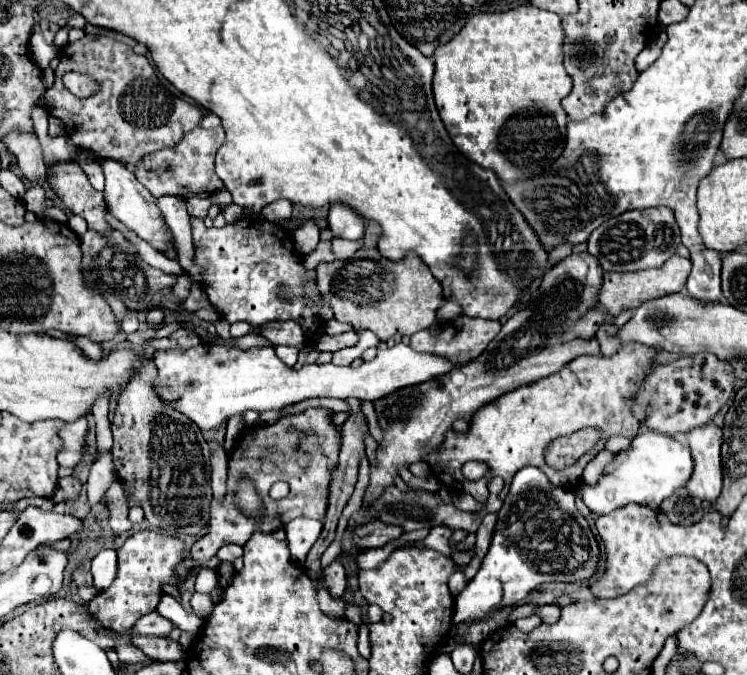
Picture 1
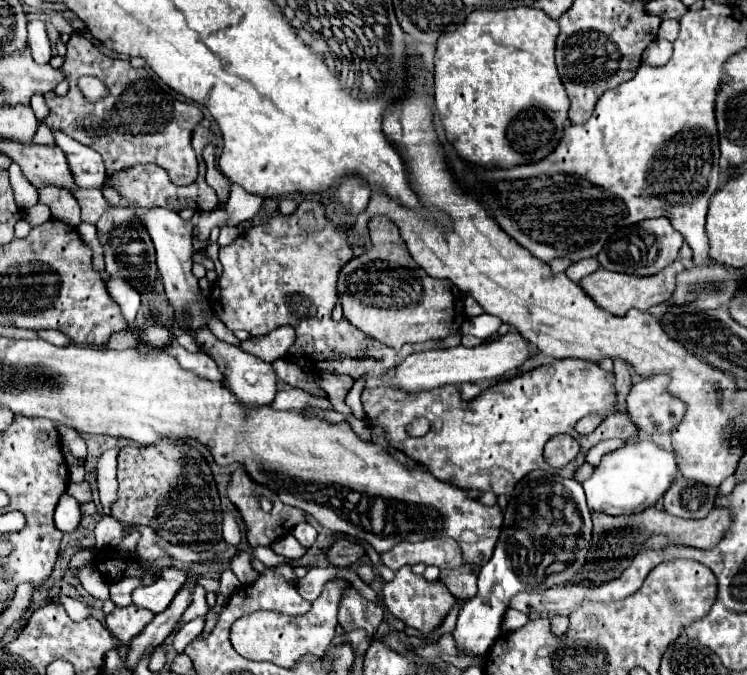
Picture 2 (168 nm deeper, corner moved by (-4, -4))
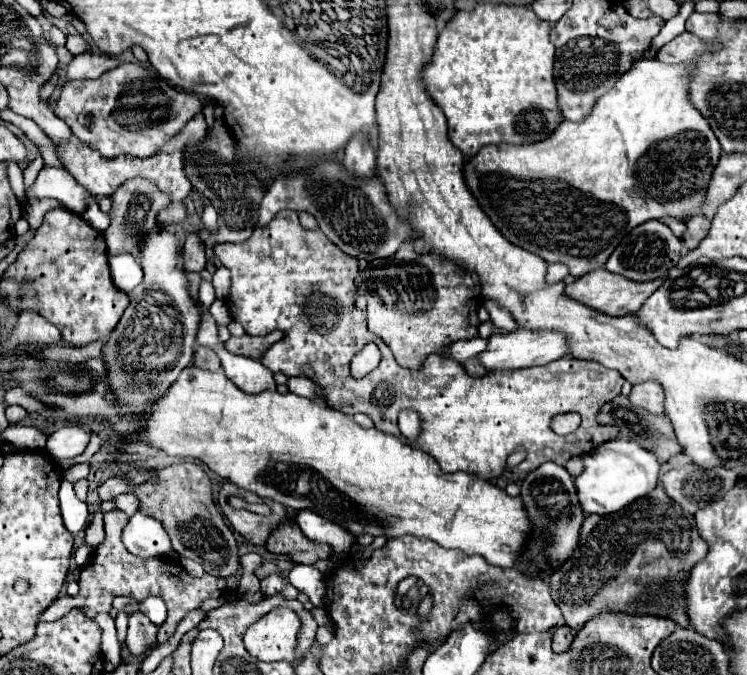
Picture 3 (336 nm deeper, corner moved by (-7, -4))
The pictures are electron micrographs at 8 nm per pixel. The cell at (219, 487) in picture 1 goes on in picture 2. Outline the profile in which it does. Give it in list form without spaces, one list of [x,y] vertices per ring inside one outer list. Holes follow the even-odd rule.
[[[224,511],[224,523],[222,523],[222,533],[224,533],[224,541],[230,543],[230,545],[238,545],[240,539],[242,539],[242,533],[240,533],[240,527],[234,519],[234,515],[230,511]]]

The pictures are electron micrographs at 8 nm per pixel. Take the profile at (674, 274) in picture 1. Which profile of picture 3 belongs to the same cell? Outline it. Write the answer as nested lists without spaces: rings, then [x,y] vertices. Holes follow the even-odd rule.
[[[595,269],[593,273],[587,273],[583,275],[581,279],[577,279],[575,283],[567,285],[565,287],[565,295],[571,297],[571,299],[577,299],[579,303],[599,311],[599,313],[605,313],[605,315],[613,315],[613,317],[623,317],[627,313],[635,313],[643,301],[647,297],[651,297],[651,293],[655,293],[655,289],[659,289],[663,285],[665,279],[657,279],[657,281],[649,281],[649,283],[635,283],[635,281],[629,281],[621,275],[615,275],[611,271],[605,271],[605,269]]]

